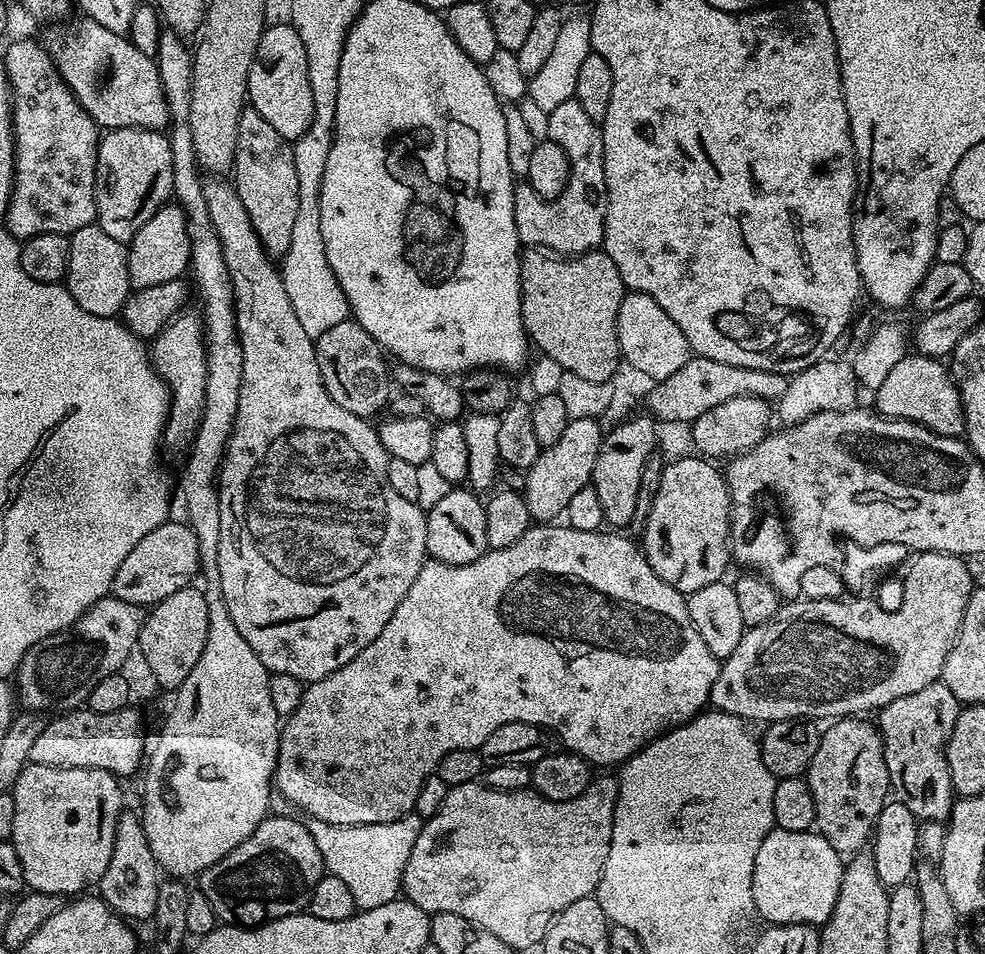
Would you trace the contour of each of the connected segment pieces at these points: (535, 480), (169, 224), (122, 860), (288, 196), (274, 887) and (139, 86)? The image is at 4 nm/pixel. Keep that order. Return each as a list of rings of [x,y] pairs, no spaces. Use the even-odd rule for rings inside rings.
[[[590,418],[569,420],[562,438],[558,438],[554,446],[543,449],[534,464],[527,468],[522,499],[533,521],[552,522],[557,519],[555,516],[563,517],[570,498],[574,498],[578,490],[589,487],[594,462],[602,451],[605,438],[605,433],[600,432],[600,423],[599,419]]]
[[[169,202],[163,208],[159,208],[134,234],[134,238],[127,245],[128,249],[128,273],[133,289],[149,288],[150,286],[162,286],[162,282],[183,277],[189,271],[191,258],[191,242],[187,236],[188,222],[181,205]]]
[[[121,811],[117,818],[114,850],[110,854],[110,866],[106,866],[106,874],[100,879],[98,894],[121,916],[133,921],[148,922],[155,914],[155,903],[158,902],[158,890],[162,880],[160,876],[156,877],[158,865],[154,858],[154,850],[150,850],[146,842],[143,819],[137,813],[135,816],[128,811]]]
[[[251,106],[245,107],[238,126],[236,155],[234,183],[238,198],[242,198],[242,206],[246,206],[246,214],[250,214],[250,222],[258,238],[264,243],[268,255],[273,258],[284,256],[288,248],[293,247],[294,218],[298,218],[298,173],[294,170],[289,137],[277,136],[276,128],[263,120],[258,110],[254,110]]]
[[[272,814],[262,821],[258,830],[242,842],[226,858],[222,858],[214,866],[210,866],[198,877],[199,891],[214,906],[217,917],[221,921],[231,922],[237,926],[255,926],[267,924],[269,920],[286,918],[303,913],[310,902],[310,894],[314,886],[326,874],[322,854],[318,854],[318,845],[310,834],[307,823],[303,819],[291,820],[288,814]]]
[[[87,18],[81,21],[65,40],[60,36],[52,36],[46,40],[46,47],[52,61],[56,63],[56,69],[60,71],[60,76],[68,83],[68,88],[90,114],[92,121],[104,130],[148,128],[152,132],[159,132],[167,129],[172,116],[160,81],[157,61],[142,54],[142,50],[138,50],[138,46],[134,46],[127,35],[106,30],[106,26],[98,26],[98,22]]]

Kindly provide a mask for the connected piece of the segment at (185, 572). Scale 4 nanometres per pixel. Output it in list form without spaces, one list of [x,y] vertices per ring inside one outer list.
[[[172,518],[150,530],[150,534],[126,554],[122,566],[118,566],[118,574],[114,574],[111,595],[122,602],[151,606],[162,602],[162,598],[170,598],[174,590],[189,587],[200,571],[199,542],[194,528],[188,522],[179,524]]]

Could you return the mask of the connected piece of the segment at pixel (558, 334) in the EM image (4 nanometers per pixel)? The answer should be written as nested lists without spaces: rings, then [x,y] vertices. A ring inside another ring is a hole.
[[[532,246],[520,257],[520,309],[529,341],[535,347],[537,344],[543,355],[554,358],[554,362],[558,362],[565,372],[578,374],[587,381],[611,381],[612,375],[622,365],[616,319],[625,295],[624,280],[618,274],[618,266],[614,266],[614,258],[607,256],[603,250],[553,254]]]

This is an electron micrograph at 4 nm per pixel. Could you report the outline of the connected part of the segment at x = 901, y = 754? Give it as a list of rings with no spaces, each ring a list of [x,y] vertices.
[[[942,682],[922,686],[922,690],[914,690],[914,694],[906,694],[906,698],[894,698],[885,708],[879,709],[878,727],[884,740],[884,757],[888,782],[895,799],[900,800],[916,816],[917,821],[947,821],[952,814],[954,789],[948,765],[948,739],[954,730],[954,722],[961,710],[961,702],[950,694],[950,686]]]

